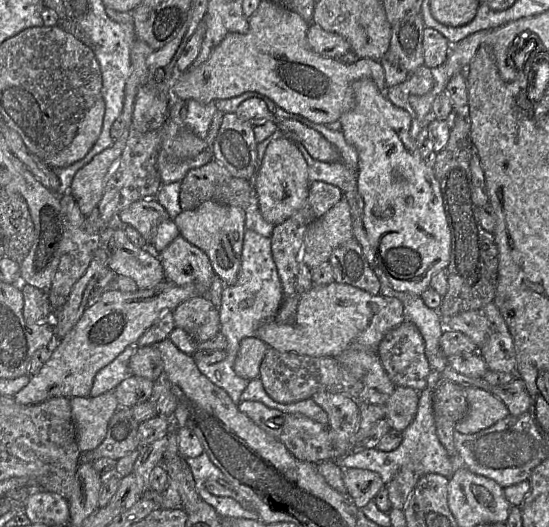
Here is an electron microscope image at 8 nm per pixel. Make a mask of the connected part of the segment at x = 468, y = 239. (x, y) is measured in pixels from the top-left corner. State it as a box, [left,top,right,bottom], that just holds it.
[431,115,498,319]

